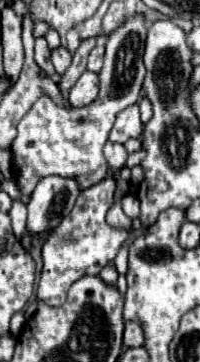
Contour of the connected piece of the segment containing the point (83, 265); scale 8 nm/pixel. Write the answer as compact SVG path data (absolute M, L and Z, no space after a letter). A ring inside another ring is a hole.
M109 175L101 183L81 191L73 211L43 243L43 271L37 285L37 299L51 307L61 307L67 299L69 287L83 275L99 275L99 271L115 259L119 247L129 231L119 231L107 225L105 215L115 201L115 179Z

